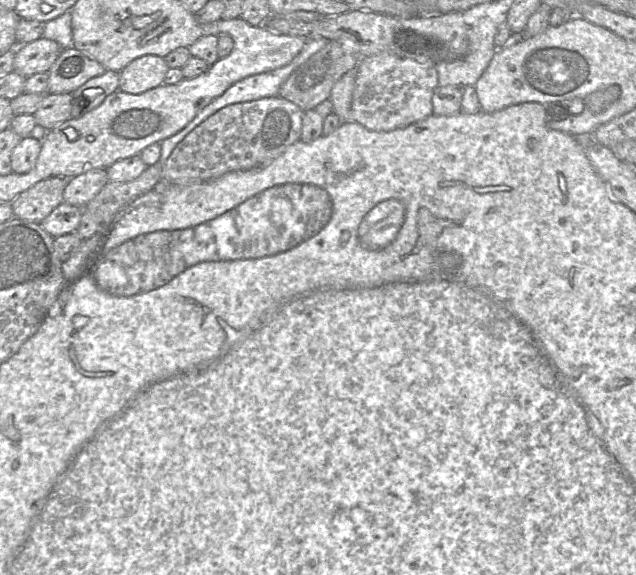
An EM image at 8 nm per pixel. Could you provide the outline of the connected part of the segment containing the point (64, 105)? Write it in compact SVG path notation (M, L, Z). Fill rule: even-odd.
M46 93L40 107L33 114L37 125L50 130L71 118L71 102L70 93Z

